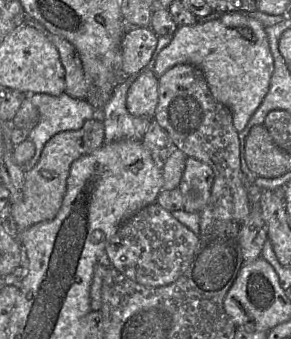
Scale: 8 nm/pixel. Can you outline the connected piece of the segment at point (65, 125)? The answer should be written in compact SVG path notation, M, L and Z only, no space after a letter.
M63 92L59 96L46 93L27 94L39 111L37 125L28 133L35 145L34 156L21 165L23 171L30 170L40 158L47 141L55 134L80 129L87 120L94 118L94 108L85 99L76 99Z

